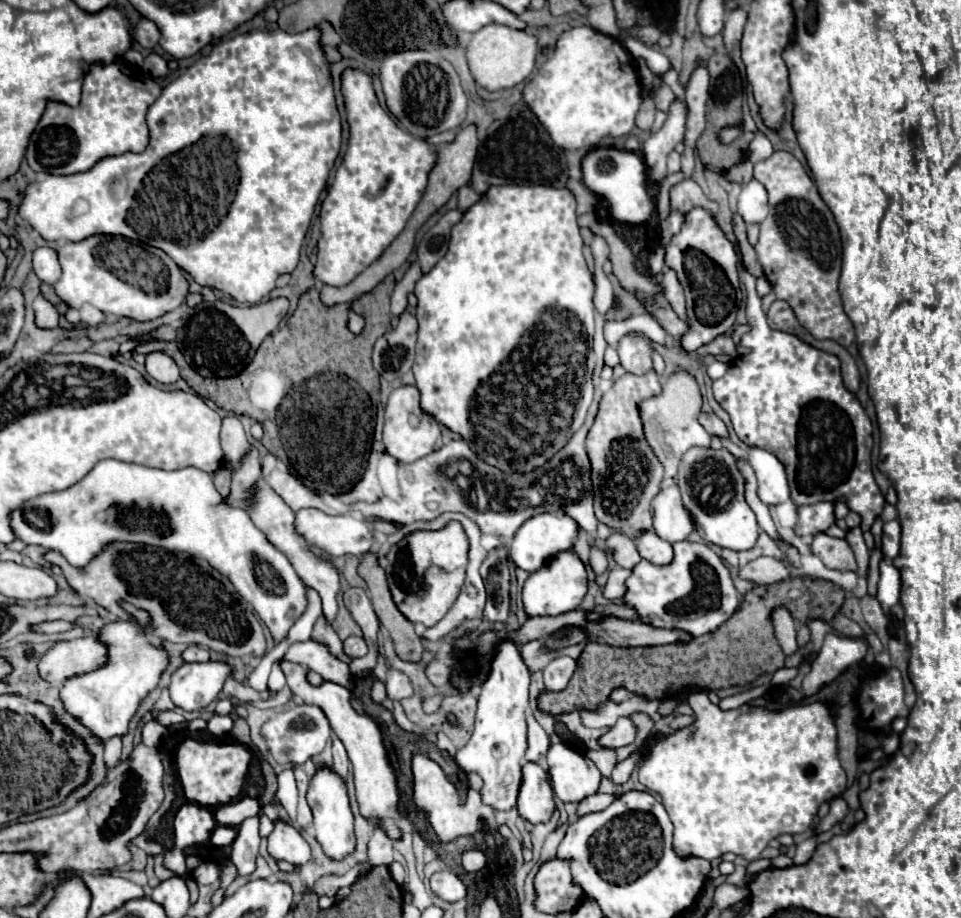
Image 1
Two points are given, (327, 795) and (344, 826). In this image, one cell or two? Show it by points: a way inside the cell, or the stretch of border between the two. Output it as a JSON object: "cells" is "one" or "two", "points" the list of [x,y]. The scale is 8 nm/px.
{"cells":"one","points":[[335,820]]}

